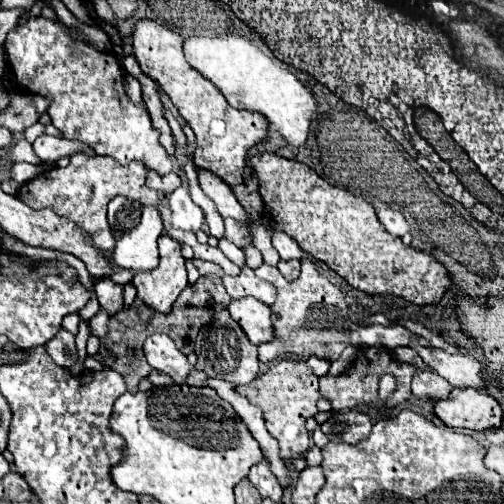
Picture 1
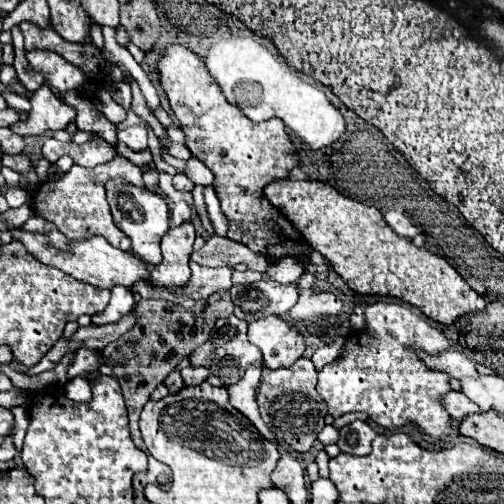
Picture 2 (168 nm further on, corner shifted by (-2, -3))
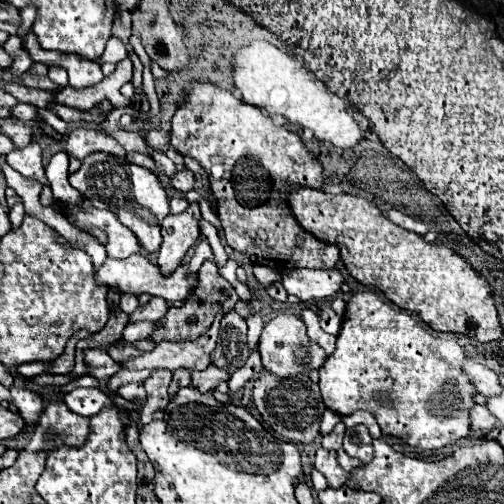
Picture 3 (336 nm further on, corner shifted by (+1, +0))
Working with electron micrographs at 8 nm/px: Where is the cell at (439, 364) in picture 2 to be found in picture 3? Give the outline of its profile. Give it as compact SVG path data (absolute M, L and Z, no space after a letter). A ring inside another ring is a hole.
M467 360L465 362L465 374L471 378L471 382L477 386L477 392L483 396L497 396L501 394L503 386L499 384L499 376L489 370L483 364L477 364L475 360Z

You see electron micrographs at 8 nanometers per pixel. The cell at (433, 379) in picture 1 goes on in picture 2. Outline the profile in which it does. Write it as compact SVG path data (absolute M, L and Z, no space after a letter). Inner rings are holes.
M448 391L444 397L442 397L442 405L448 409L448 413L452 415L452 419L460 421L464 419L466 415L470 413L478 413L480 409L460 391Z

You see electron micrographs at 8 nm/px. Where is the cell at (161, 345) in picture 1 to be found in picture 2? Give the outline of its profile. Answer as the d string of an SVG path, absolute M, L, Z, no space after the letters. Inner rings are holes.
M192 365L186 367L186 369L178 369L178 371L182 373L184 385L200 385L210 375L208 369L204 369L204 367L192 367Z

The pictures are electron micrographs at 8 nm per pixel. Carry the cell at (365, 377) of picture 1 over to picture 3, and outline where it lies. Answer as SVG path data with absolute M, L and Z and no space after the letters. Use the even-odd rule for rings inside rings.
M375 290L355 292L347 302L341 332L337 336L337 350L319 370L319 388L327 408L347 416L357 410L371 412L383 434L401 438L405 444L421 450L439 450L469 436L469 412L475 406L475 386L463 374L465 352L455 340L439 338L427 332L411 314L387 304Z

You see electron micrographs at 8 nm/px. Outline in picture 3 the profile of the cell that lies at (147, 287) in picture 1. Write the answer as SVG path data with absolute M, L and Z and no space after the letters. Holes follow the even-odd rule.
M197 202L189 204L185 212L169 214L163 220L163 244L159 250L159 268L163 274L171 274L177 266L181 266L185 252L197 242L197 238L201 236L199 220L201 210Z

